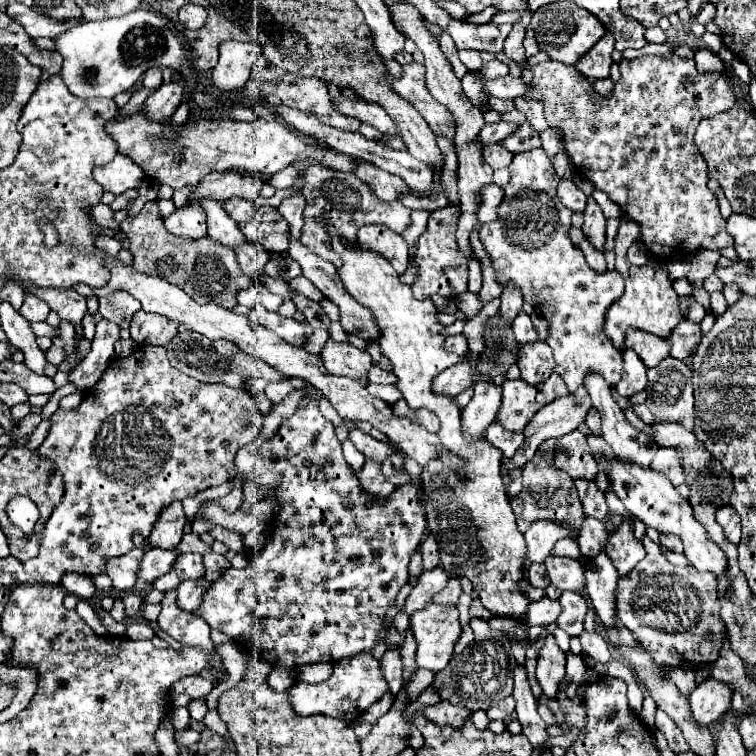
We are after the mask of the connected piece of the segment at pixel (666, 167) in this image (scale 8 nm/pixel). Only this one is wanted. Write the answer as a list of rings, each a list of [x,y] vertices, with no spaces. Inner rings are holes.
[[[643,55],[643,57],[637,57],[637,59],[623,59],[619,63],[619,69],[621,69],[621,79],[619,83],[615,85],[613,93],[607,95],[607,97],[601,97],[593,91],[593,85],[589,79],[585,79],[581,73],[577,73],[575,67],[565,67],[563,63],[559,61],[545,61],[545,63],[539,63],[535,67],[527,67],[531,71],[531,81],[529,81],[529,91],[525,93],[525,99],[527,101],[541,101],[543,107],[545,107],[545,119],[549,123],[549,127],[553,129],[559,129],[563,133],[563,141],[565,141],[565,149],[573,161],[573,165],[577,167],[577,171],[581,175],[585,175],[593,185],[595,189],[599,191],[605,191],[611,201],[615,201],[623,213],[627,217],[631,217],[633,221],[637,221],[641,225],[641,235],[639,239],[647,245],[647,249],[661,257],[661,255],[689,255],[693,251],[699,251],[699,249],[711,249],[711,251],[717,251],[721,247],[727,247],[727,245],[733,245],[733,237],[725,231],[725,219],[719,215],[719,207],[717,207],[717,199],[715,199],[715,193],[709,191],[707,187],[707,181],[709,181],[709,175],[707,175],[707,167],[705,167],[705,159],[701,157],[701,153],[697,151],[697,145],[693,143],[693,137],[695,137],[695,131],[697,131],[697,125],[701,123],[701,119],[709,117],[709,115],[715,115],[719,111],[725,111],[729,107],[733,107],[733,93],[727,85],[727,81],[723,79],[721,73],[699,73],[695,69],[695,61],[693,59],[679,59],[679,57],[673,57],[673,55]]]

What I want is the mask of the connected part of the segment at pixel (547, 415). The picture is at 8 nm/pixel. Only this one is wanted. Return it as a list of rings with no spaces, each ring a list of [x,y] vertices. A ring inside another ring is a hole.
[[[579,387],[577,393],[555,399],[553,403],[541,407],[537,415],[525,427],[525,443],[517,449],[513,459],[505,459],[505,469],[511,471],[513,467],[523,467],[531,461],[535,449],[551,437],[561,437],[565,433],[575,431],[591,411],[593,403],[585,387]]]

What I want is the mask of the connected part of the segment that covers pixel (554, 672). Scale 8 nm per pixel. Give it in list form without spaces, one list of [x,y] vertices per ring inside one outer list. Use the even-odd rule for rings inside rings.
[[[549,633],[543,649],[539,651],[537,661],[537,681],[543,687],[543,693],[557,697],[559,681],[565,677],[565,653],[555,643],[555,637]]]

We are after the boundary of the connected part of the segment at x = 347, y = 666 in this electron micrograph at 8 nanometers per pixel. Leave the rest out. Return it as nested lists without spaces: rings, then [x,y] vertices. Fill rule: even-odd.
[[[359,653],[353,657],[345,657],[335,663],[333,675],[317,685],[309,683],[293,683],[289,687],[289,699],[293,699],[293,707],[301,715],[325,713],[335,719],[343,719],[345,723],[355,723],[371,703],[381,699],[387,693],[387,683],[379,671],[379,661],[371,653]]]

